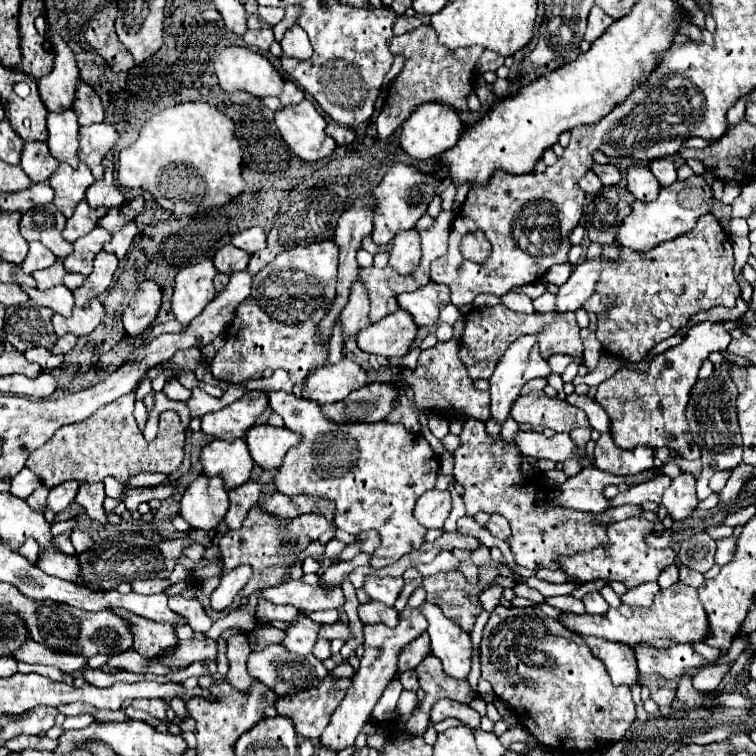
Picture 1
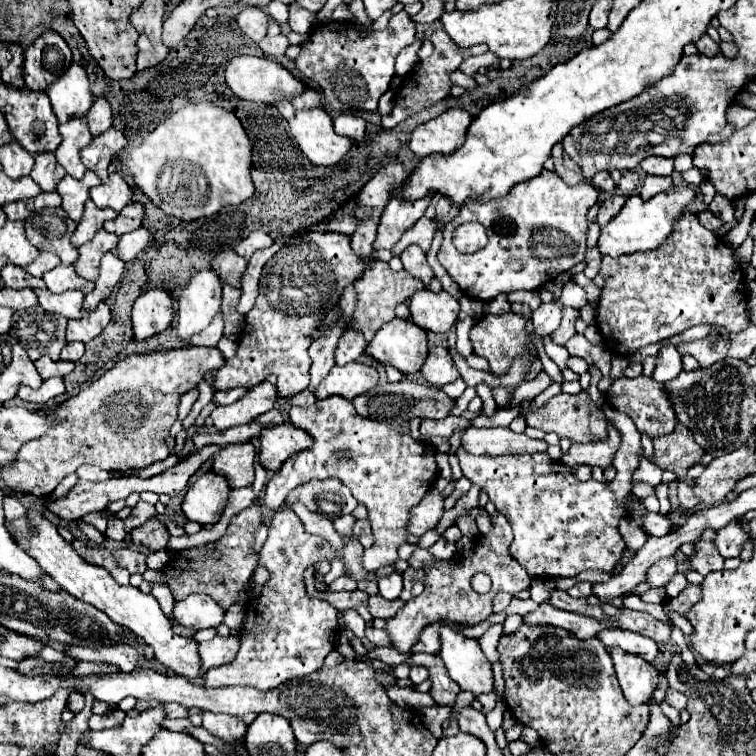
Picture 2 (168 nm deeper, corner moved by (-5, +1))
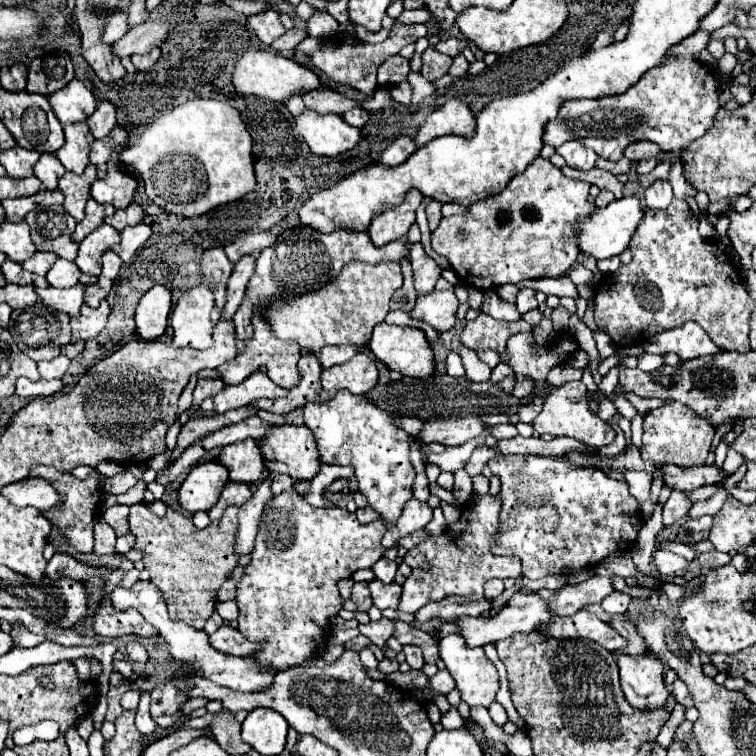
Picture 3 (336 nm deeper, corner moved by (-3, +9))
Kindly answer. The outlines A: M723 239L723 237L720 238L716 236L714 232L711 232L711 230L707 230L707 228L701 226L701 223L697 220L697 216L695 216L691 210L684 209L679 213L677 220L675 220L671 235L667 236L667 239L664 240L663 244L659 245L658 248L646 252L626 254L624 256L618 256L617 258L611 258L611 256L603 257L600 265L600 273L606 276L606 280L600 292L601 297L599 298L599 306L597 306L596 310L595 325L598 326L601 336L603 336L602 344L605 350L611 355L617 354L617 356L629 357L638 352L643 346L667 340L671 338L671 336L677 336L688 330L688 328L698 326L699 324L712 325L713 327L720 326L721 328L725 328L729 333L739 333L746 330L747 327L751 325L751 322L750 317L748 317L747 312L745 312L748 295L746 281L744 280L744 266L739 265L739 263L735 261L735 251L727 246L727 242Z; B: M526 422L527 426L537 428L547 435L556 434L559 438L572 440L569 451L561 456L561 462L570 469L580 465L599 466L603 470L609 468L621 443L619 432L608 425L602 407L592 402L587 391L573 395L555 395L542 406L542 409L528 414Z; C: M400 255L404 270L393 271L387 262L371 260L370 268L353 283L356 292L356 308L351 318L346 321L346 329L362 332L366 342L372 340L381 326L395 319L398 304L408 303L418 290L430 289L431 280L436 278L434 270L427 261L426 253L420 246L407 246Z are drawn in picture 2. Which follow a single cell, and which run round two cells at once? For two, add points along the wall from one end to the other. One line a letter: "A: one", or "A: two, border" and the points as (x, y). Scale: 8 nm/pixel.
A: one
B: two, border (609, 426), (605, 439), (573, 443)
C: two, border (404, 268), (416, 277), (424, 288)

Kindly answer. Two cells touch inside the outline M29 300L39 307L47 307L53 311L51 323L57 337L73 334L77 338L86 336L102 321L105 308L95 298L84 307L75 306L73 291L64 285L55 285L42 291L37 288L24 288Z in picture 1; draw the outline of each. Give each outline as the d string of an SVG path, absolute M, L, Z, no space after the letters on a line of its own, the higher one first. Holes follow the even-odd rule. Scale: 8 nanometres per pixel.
M55 285L51 289L42 291L37 288L24 288L25 293L29 295L29 300L39 307L47 307L58 313L62 317L70 317L75 307L73 291L70 291L64 285Z
M95 298L89 302L86 308L75 306L73 313L68 318L53 313L51 323L57 337L73 334L79 338L92 333L100 325L104 315L105 308L98 298Z

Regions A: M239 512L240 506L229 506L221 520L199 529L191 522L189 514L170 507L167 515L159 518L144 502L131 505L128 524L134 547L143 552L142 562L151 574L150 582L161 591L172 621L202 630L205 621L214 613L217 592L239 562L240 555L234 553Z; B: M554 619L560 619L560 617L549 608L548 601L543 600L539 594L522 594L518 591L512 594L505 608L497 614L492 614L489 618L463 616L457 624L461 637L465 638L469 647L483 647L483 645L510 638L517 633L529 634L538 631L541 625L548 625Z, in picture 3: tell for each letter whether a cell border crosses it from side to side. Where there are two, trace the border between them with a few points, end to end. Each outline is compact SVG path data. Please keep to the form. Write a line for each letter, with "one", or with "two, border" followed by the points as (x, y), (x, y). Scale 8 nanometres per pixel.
A: one
B: one

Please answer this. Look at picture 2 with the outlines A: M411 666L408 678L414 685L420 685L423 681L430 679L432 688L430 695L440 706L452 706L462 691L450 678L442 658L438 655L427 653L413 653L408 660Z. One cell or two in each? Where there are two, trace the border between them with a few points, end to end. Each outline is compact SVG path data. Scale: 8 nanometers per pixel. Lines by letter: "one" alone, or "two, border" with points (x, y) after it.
A: two, border (411, 666), (413, 664), (424, 665), (428, 669), (430, 678)

